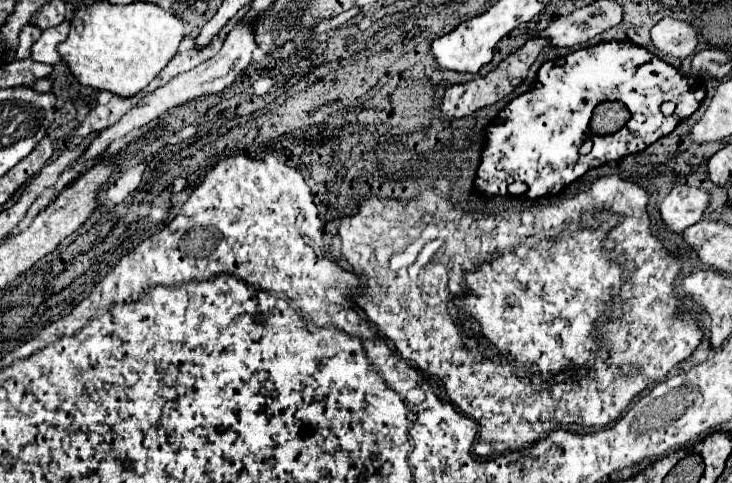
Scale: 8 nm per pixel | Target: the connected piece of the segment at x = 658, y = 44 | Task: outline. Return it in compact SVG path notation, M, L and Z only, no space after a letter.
M665 17L651 29L651 41L659 53L685 59L697 47L697 33L689 23Z

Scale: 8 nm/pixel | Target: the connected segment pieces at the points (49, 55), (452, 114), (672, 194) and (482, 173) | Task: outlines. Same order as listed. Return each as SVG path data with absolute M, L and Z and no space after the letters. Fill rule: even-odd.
M63 21L61 25L49 27L43 31L43 35L31 45L31 59L55 65L61 61L57 53L57 43L61 43L67 37L69 31L69 21Z
M541 37L529 39L521 49L517 49L511 55L507 55L507 59L503 59L489 75L485 75L481 79L475 79L475 81L469 81L469 83L461 83L461 85L449 85L445 89L443 99L441 99L441 105L439 105L441 119L449 119L449 121L451 119L463 119L463 117L475 113L477 109L487 107L487 105L493 105L497 99L501 99L507 93L511 93L527 77L529 67L537 59L537 55L545 49L545 45L547 45L547 39L541 39Z
M689 185L673 187L659 207L665 231L681 233L689 225L695 225L701 219L707 205L709 193Z
M623 41L599 43L565 55L563 63L547 63L547 79L511 99L489 123L473 191L489 197L503 197L511 183L521 181L529 187L523 199L531 197L537 201L545 195L557 195L565 185L573 183L589 169L639 153L659 137L669 135L667 127L677 127L679 121L695 113L705 97L705 91L693 85L695 79L681 75L645 47ZM603 101L621 101L627 105L631 111L631 119L625 125L627 133L615 133L603 139L591 135L591 111ZM663 101L673 101L677 105L671 117L659 111ZM587 141L593 141L591 153L581 155L579 149Z

